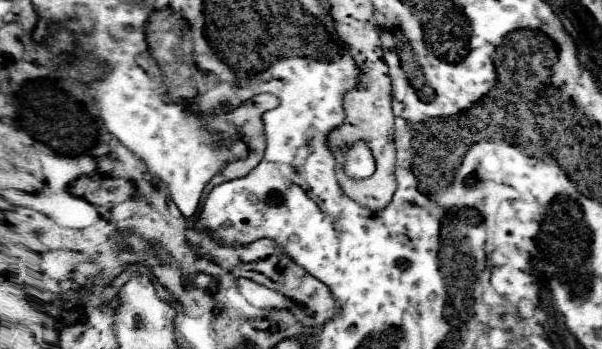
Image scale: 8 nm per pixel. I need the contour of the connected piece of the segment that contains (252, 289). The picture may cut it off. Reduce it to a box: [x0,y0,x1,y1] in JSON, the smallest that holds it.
[238,282,294,310]

